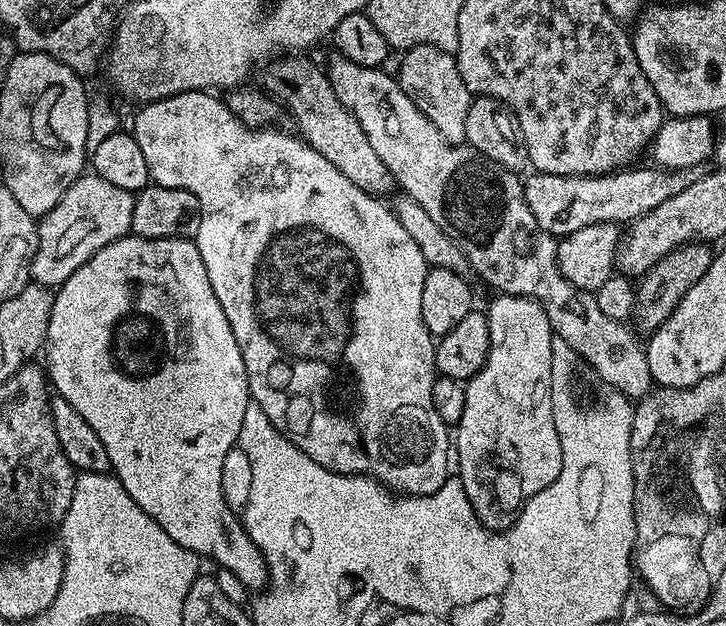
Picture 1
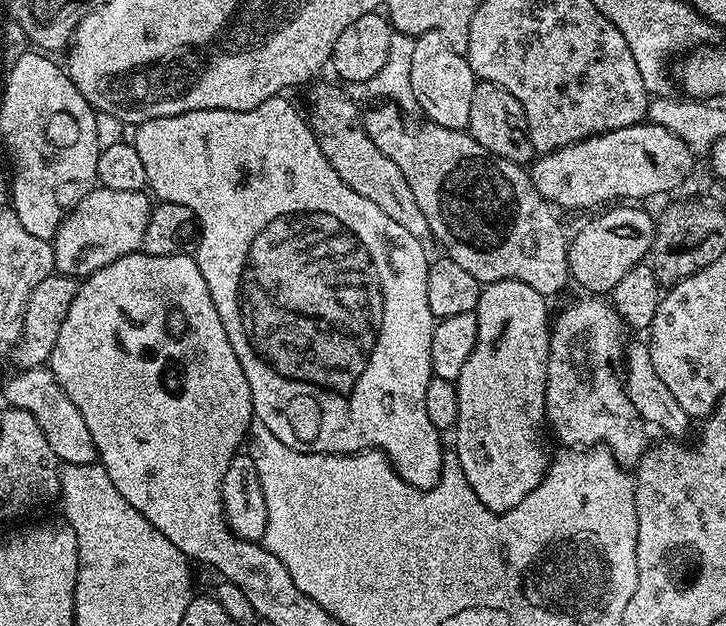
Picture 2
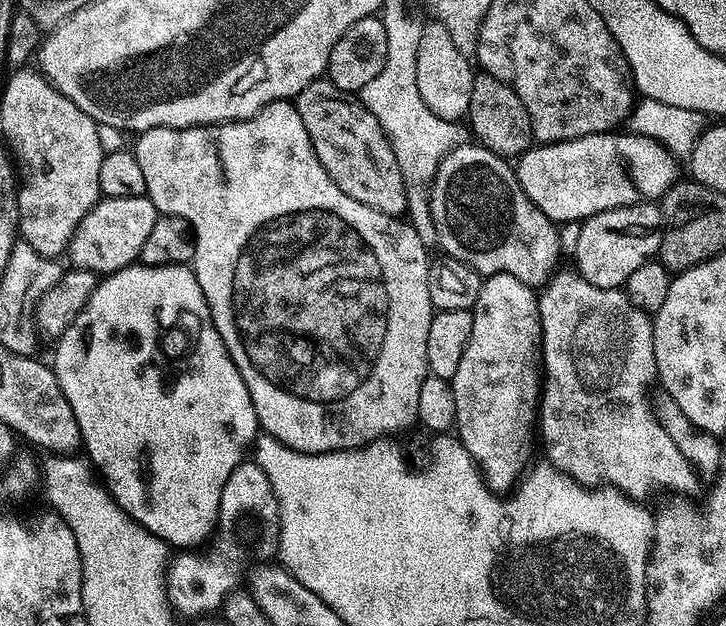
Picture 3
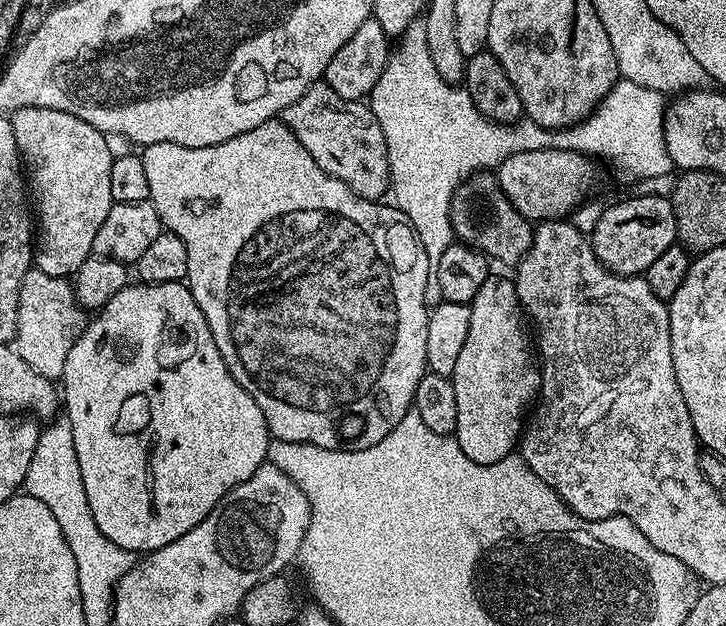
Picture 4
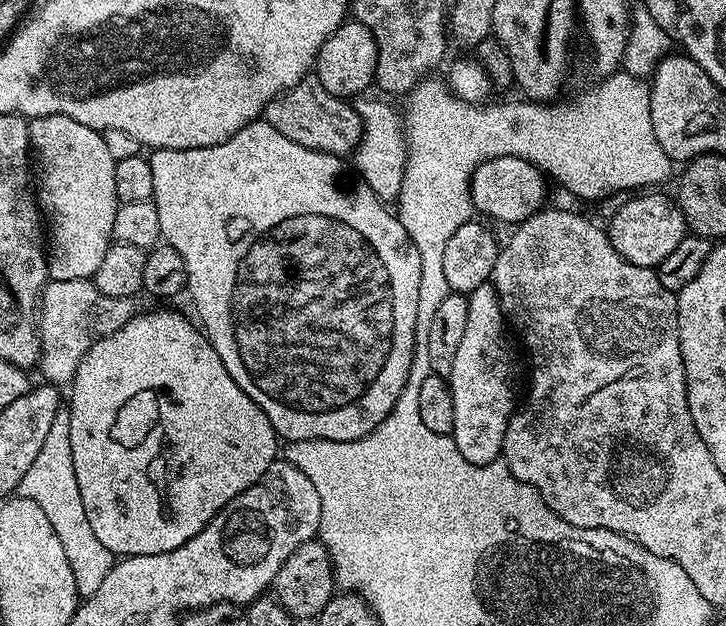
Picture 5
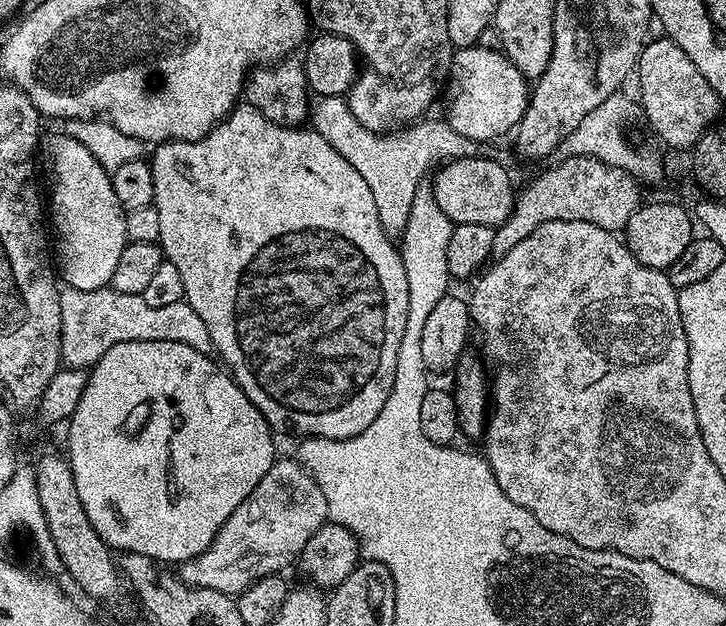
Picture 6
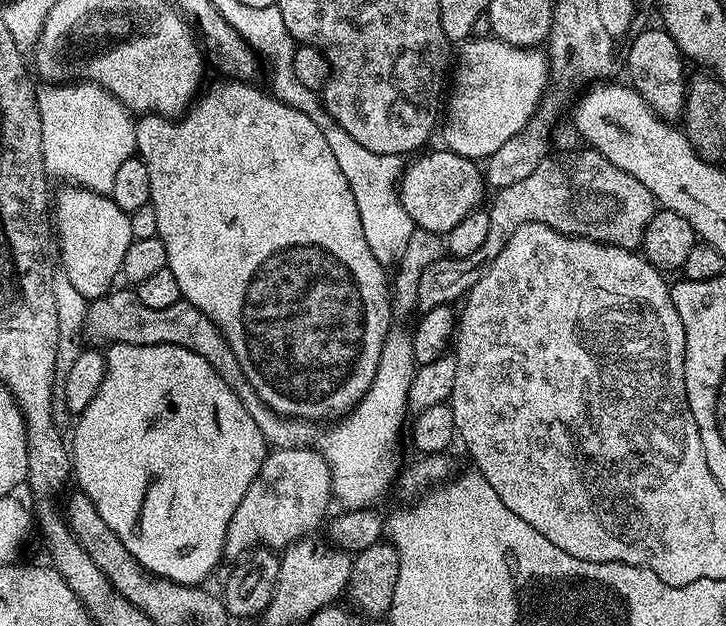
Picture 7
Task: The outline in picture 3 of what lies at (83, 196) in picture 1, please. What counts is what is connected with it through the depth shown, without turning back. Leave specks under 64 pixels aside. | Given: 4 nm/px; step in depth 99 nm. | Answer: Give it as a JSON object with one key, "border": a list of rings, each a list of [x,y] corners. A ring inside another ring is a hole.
{"border":[[[103,197],[92,207],[82,220],[78,230],[69,241],[67,255],[72,256],[72,264],[97,274],[117,272],[137,263],[142,245],[154,230],[157,210],[150,197],[110,198]]]}

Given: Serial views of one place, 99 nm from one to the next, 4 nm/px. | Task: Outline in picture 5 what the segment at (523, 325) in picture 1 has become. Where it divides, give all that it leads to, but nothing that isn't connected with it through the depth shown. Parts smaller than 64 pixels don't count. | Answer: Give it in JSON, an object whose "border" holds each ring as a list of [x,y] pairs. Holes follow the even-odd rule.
{"border":[[[490,282],[478,286],[478,290],[474,290],[470,294],[470,303],[468,305],[468,313],[466,314],[466,334],[464,335],[464,340],[458,346],[458,354],[454,357],[454,366],[452,367],[452,375],[450,377],[452,393],[454,394],[454,430],[452,431],[451,437],[455,440],[458,450],[462,454],[462,458],[466,458],[466,462],[470,462],[471,464],[494,464],[501,459],[504,450],[504,439],[506,438],[508,419],[517,411],[515,392],[516,368],[512,365],[512,352],[508,349],[507,331],[509,332],[509,329],[506,327],[506,317],[500,305],[500,299],[496,293],[495,286]]]}

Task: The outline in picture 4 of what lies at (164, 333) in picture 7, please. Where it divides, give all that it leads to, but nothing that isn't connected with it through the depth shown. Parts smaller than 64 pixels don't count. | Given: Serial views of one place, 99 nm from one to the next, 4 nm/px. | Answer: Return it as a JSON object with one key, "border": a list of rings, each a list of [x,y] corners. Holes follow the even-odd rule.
{"border":[[[31,267],[22,278],[18,294],[18,322],[16,323],[16,352],[42,378],[56,382],[64,375],[66,354],[78,342],[86,323],[85,309],[76,301],[76,289],[65,277],[42,274],[38,267]]]}

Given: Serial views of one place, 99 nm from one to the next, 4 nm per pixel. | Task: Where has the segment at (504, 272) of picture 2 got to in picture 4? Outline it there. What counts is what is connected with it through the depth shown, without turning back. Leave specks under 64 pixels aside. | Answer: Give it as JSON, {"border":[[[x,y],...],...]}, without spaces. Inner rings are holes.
{"border":[[[477,170],[468,177],[467,181],[456,187],[456,193],[452,199],[452,209],[450,210],[452,219],[452,234],[459,243],[468,245],[488,257],[489,261],[500,264],[515,266],[520,259],[525,256],[532,245],[533,225],[506,198],[506,194],[500,189],[499,179],[491,171]]]}

